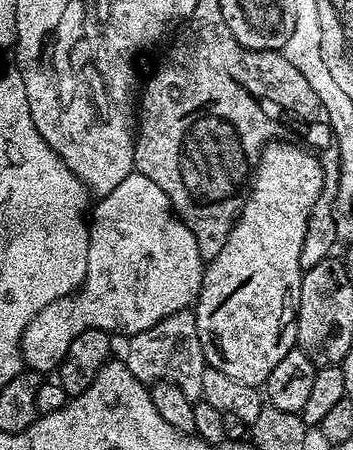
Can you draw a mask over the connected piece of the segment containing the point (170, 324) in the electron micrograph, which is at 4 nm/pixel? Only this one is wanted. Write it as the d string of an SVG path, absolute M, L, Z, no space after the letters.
M193 310L177 311L164 317L152 329L129 336L124 362L132 375L147 385L156 381L172 381L190 400L202 399L202 378L208 366L208 356L202 352L200 333Z

